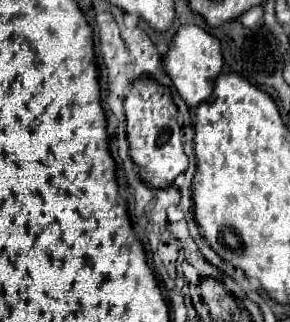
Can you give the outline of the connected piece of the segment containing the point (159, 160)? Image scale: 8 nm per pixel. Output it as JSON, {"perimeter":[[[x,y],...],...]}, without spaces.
{"perimeter":[[[138,79],[132,83],[132,89],[124,99],[124,113],[130,157],[138,165],[142,181],[156,189],[172,185],[172,181],[186,171],[188,157],[182,145],[182,129],[176,121],[178,109],[170,97],[170,91],[154,83],[154,79]]]}

